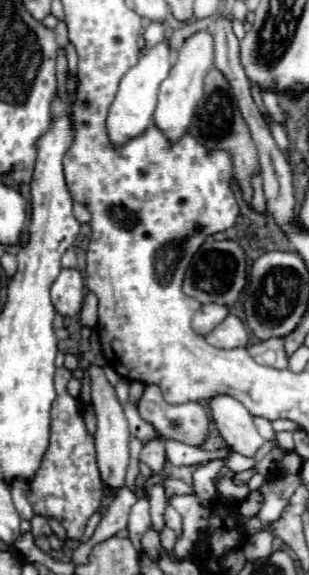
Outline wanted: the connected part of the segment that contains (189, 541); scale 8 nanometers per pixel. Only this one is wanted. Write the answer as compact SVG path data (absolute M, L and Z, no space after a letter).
M172 495L168 499L168 505L174 507L184 519L182 539L174 545L174 551L180 559L186 559L194 551L194 543L198 541L198 537L204 535L208 527L210 507L206 507L206 501L200 501L194 495Z

